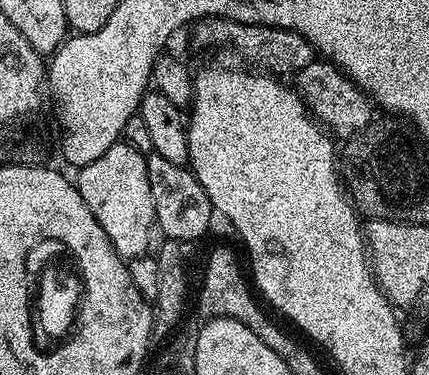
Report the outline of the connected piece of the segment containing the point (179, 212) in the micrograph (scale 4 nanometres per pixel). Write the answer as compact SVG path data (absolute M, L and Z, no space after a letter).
M155 152L147 155L146 176L152 185L152 199L156 213L155 225L165 239L176 239L195 243L208 230L214 219L214 211L202 184L192 174L187 165L170 164L166 156L158 156Z

